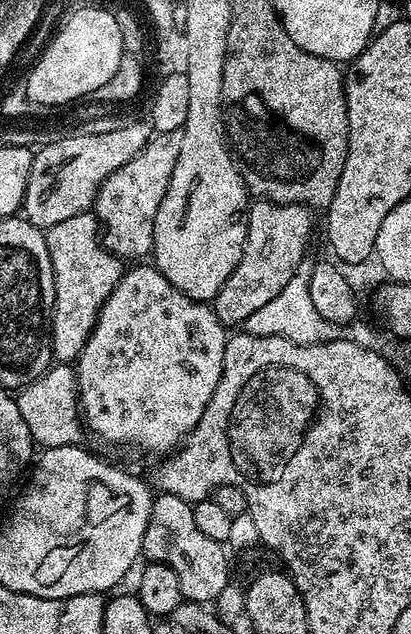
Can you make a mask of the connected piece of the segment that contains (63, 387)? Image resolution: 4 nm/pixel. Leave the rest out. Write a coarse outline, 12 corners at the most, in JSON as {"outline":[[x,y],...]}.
{"outline":[[55,362],[16,395],[39,448],[83,442],[78,380]]}

